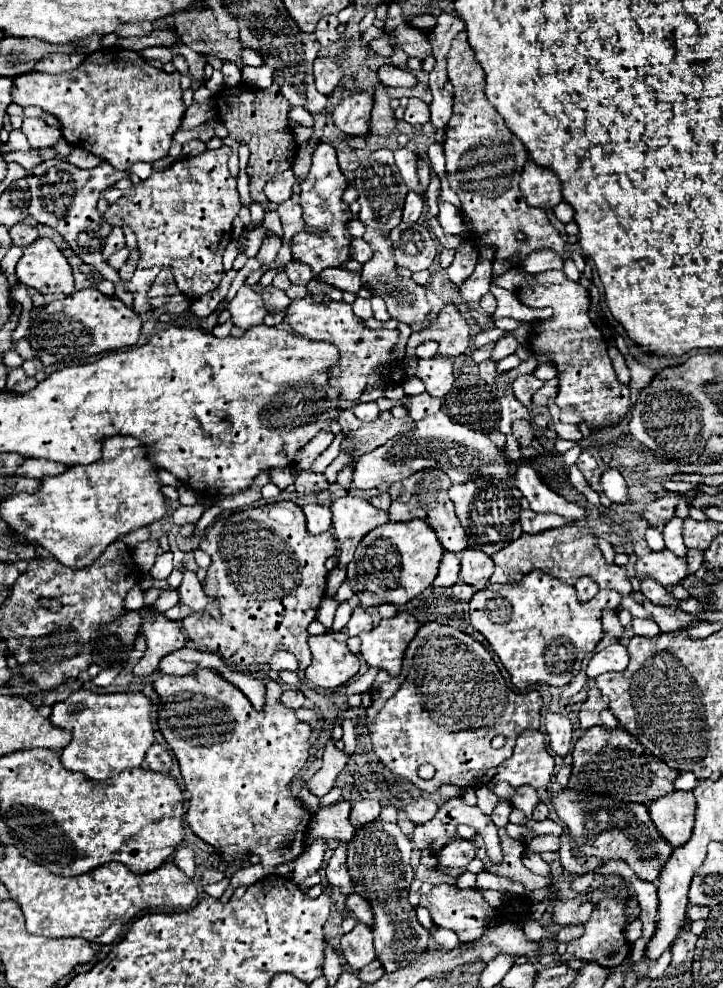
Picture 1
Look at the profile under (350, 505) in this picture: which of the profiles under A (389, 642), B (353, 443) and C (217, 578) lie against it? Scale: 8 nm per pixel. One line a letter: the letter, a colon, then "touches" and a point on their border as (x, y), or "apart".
A: apart
B: apart
C: touches (335, 540)

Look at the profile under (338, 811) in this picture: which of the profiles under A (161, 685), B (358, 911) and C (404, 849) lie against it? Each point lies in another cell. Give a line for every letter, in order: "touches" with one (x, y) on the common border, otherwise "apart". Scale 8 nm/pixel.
A: touches (306, 832)
B: apart
C: touches (352, 836)

